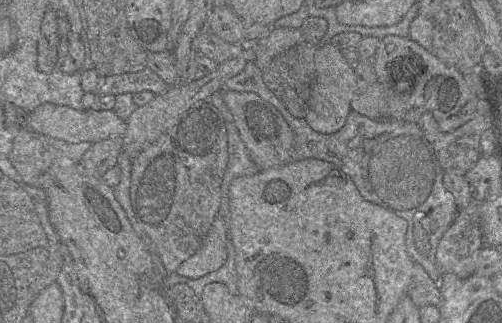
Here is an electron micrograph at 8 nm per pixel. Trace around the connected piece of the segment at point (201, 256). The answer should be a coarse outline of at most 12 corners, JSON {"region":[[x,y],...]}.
{"region":[[230,199],[176,274],[198,279],[227,261]]}

